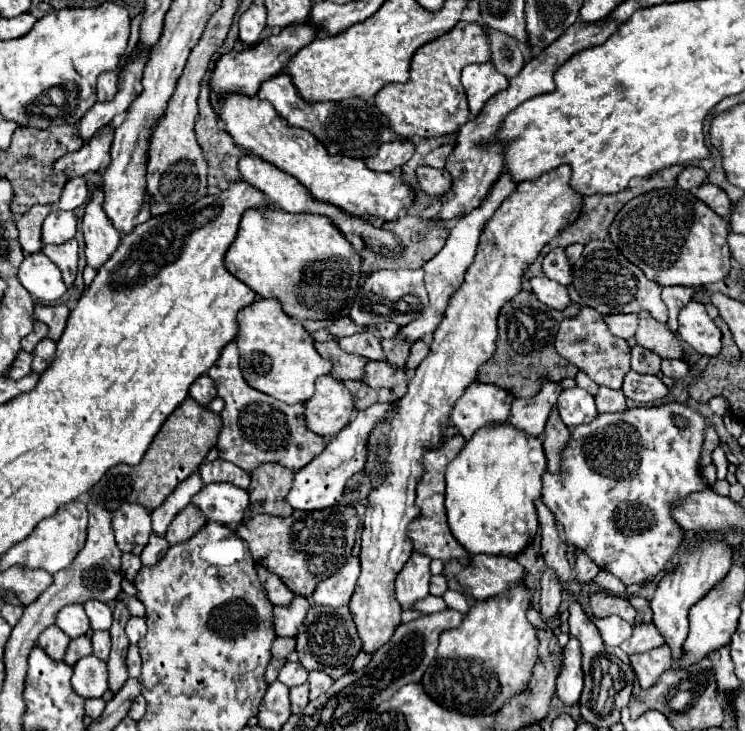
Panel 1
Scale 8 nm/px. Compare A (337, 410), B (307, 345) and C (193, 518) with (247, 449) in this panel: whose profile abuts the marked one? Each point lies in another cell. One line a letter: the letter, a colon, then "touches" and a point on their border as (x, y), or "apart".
A: touches (307, 424)
B: touches (255, 387)
C: apart

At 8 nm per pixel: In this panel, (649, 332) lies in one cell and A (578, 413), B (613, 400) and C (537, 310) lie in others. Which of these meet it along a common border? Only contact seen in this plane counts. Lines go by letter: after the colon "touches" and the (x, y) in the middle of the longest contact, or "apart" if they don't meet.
A: apart
B: apart
C: apart

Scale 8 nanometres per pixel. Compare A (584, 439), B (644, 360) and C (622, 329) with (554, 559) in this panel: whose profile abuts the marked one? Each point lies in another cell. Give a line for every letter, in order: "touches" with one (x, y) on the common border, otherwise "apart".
A: touches (554, 518)
B: apart
C: apart

